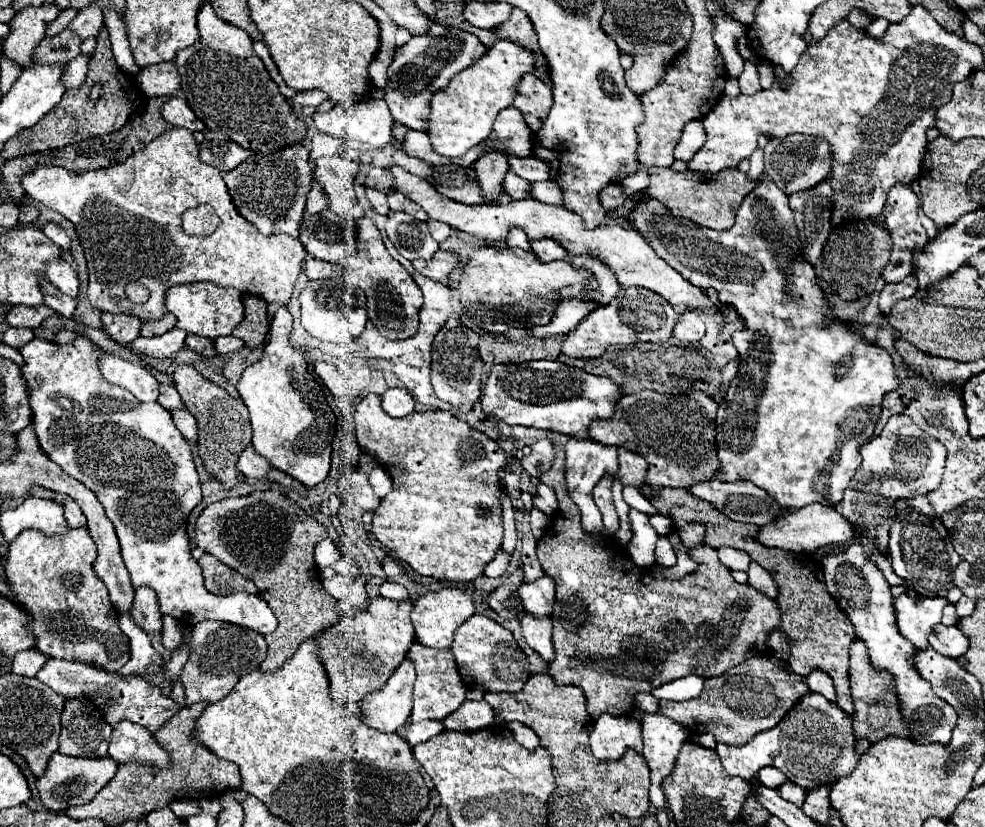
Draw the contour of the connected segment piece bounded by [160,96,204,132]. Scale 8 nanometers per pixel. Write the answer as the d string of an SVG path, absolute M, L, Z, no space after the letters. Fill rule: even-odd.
M174 96L174 98L168 98L162 108L160 108L162 116L166 122L170 122L172 126L182 126L182 128L188 128L188 130L204 130L204 124L192 114L192 110L188 108L186 104L186 98L184 96Z

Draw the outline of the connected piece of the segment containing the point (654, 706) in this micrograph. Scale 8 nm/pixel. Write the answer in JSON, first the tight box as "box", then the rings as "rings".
{"box":[634,692,658,712],"rings":[[[636,692],[634,700],[636,700],[636,706],[640,710],[644,710],[644,712],[656,712],[658,710],[658,700],[652,694],[648,694],[648,692],[642,692],[642,694]]]}

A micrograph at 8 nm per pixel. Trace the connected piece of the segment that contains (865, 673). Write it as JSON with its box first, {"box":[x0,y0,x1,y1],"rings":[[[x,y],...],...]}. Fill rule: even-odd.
{"box":[848,640,908,744],"rings":[[[856,640],[852,642],[848,678],[854,702],[852,726],[856,740],[868,740],[870,744],[876,744],[888,736],[900,736],[900,738],[908,736],[908,728],[904,728],[904,720],[900,718],[900,710],[896,706],[896,692],[892,690],[892,678],[888,678],[886,674],[876,674],[876,670],[868,666],[868,654],[864,654],[864,644]]]}

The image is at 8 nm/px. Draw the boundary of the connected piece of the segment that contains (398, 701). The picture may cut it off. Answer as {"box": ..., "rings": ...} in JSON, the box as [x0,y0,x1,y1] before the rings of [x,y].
{"box":[358,660,416,732],"rings":[[[404,660],[384,688],[368,692],[358,700],[358,718],[374,730],[396,732],[406,724],[412,710],[412,686],[416,674],[412,662]]]}

